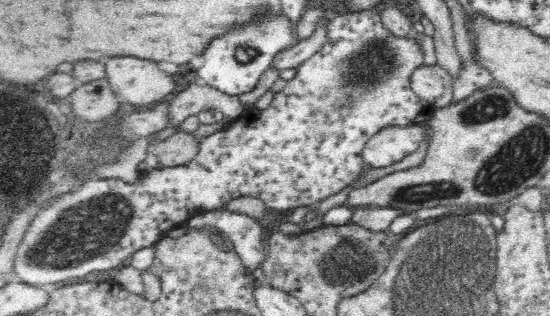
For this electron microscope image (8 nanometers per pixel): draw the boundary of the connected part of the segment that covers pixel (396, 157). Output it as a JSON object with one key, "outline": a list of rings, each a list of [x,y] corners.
{"outline":[[[419,124],[384,128],[366,142],[363,160],[367,167],[373,168],[395,164],[418,149],[424,134],[426,130]]]}

